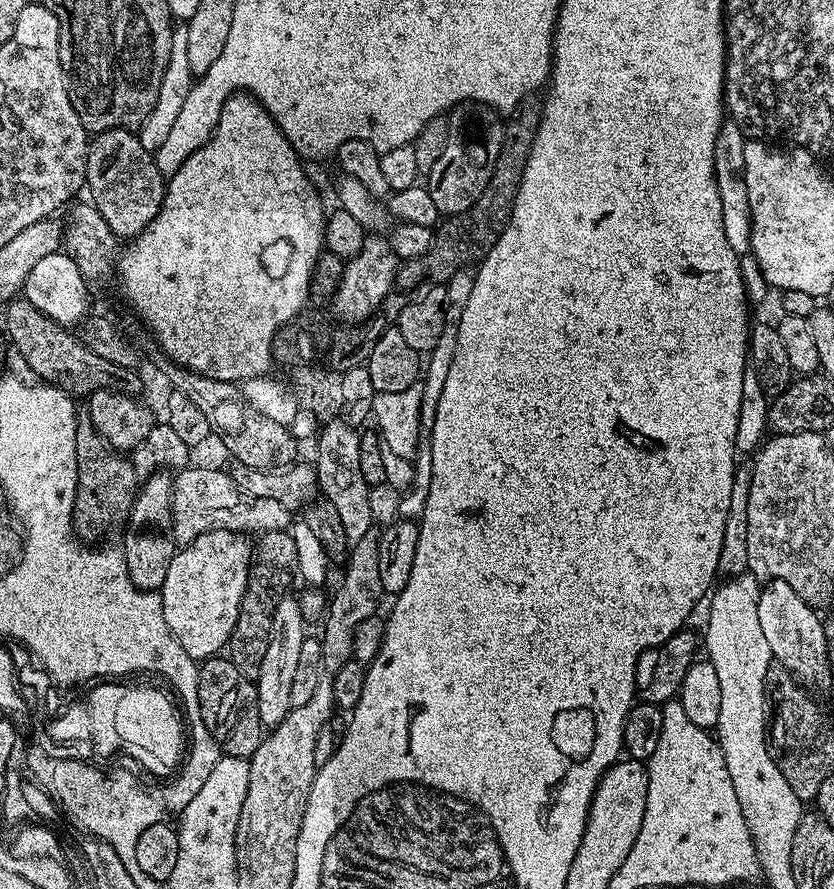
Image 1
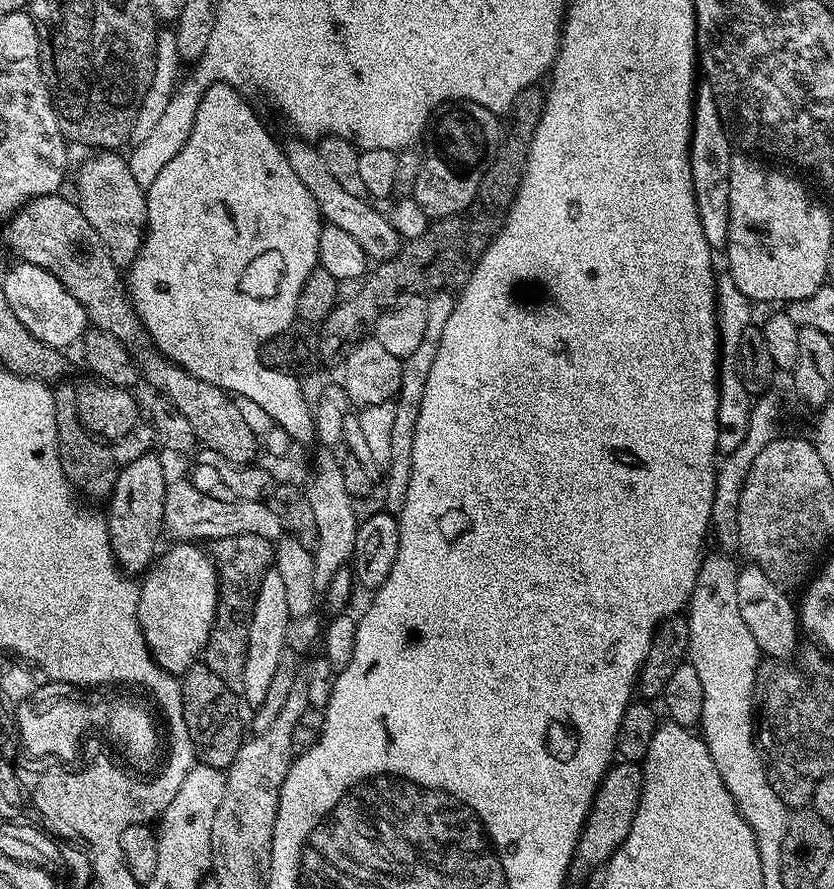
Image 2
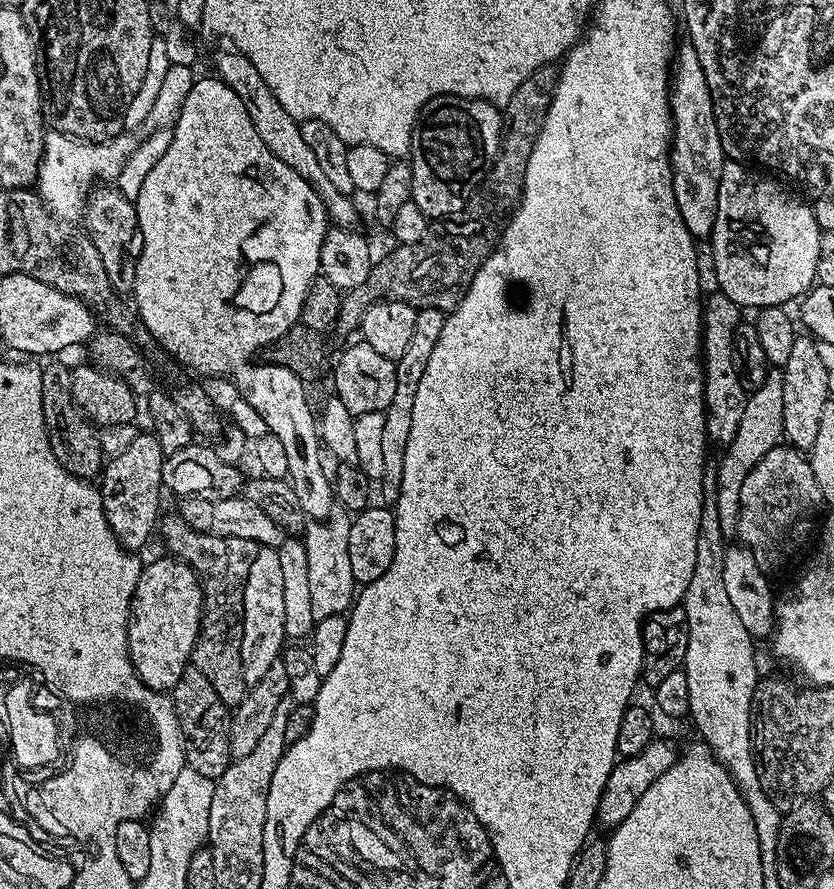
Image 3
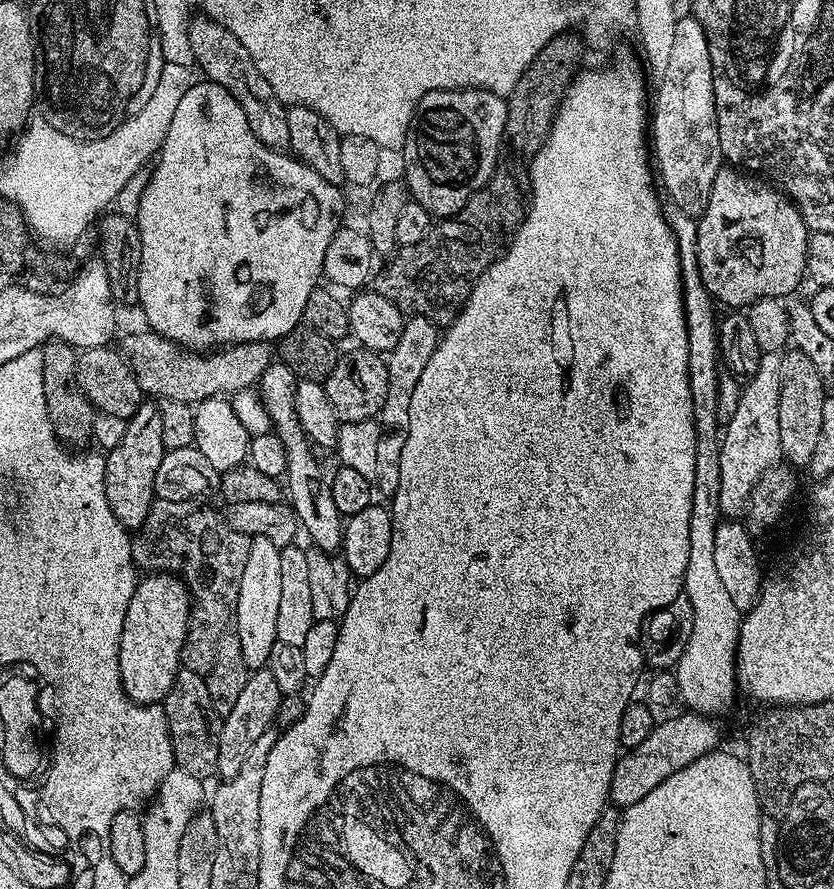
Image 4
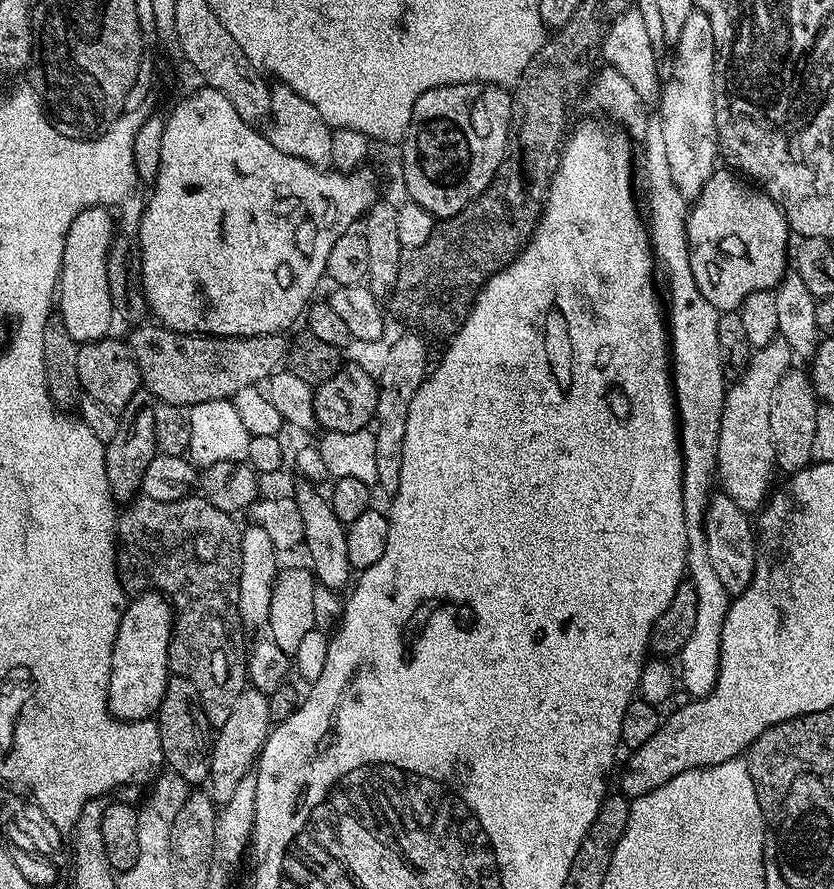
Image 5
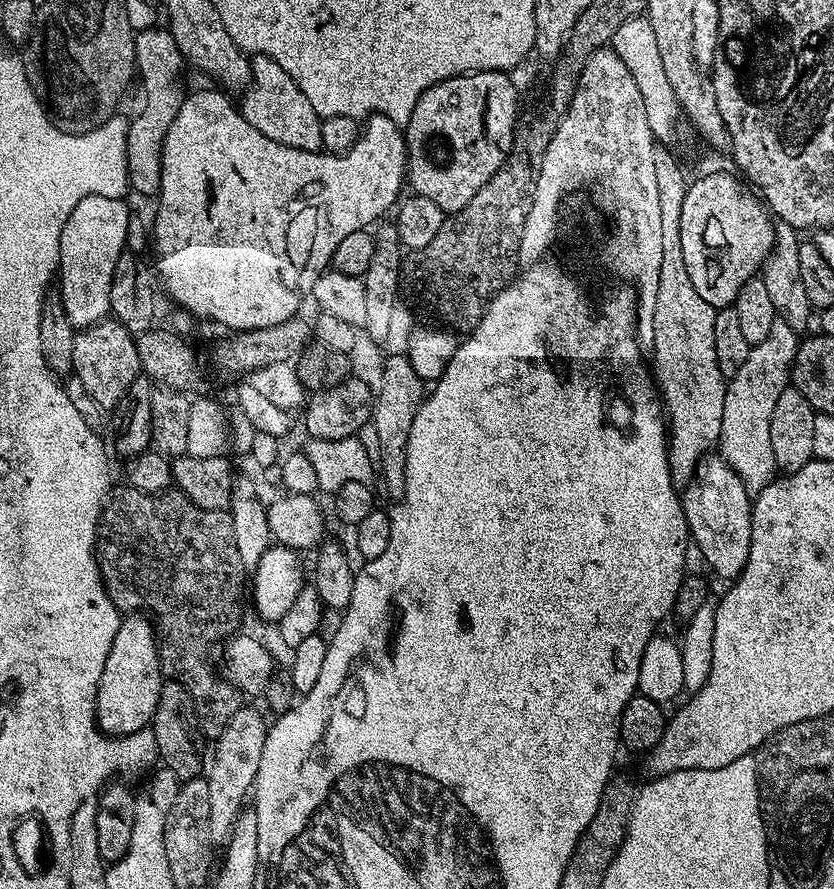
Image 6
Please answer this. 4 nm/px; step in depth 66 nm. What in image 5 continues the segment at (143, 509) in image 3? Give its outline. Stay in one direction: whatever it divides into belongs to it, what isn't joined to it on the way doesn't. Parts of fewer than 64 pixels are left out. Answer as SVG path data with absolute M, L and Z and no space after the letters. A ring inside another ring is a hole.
M140 387L134 394L134 398L130 398L130 402L126 402L126 406L122 410L123 415L119 417L114 438L104 445L106 478L110 482L113 501L131 502L137 499L146 468L157 456L158 449L154 438L154 410L157 403L156 397L147 388Z

